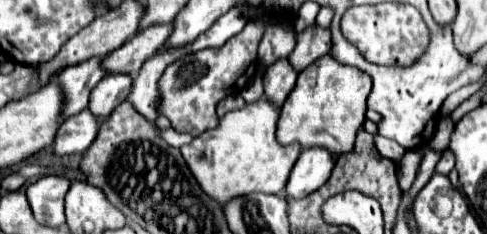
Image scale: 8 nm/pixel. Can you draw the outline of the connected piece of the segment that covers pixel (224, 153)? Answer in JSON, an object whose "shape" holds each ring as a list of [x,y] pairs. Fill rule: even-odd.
{"shape":[[[259,99],[239,111],[229,111],[215,129],[207,129],[201,137],[181,147],[189,171],[201,189],[219,205],[225,205],[233,197],[243,197],[245,193],[281,193],[285,189],[301,147],[297,143],[287,147],[277,143],[277,119],[279,111],[267,99]]]}

